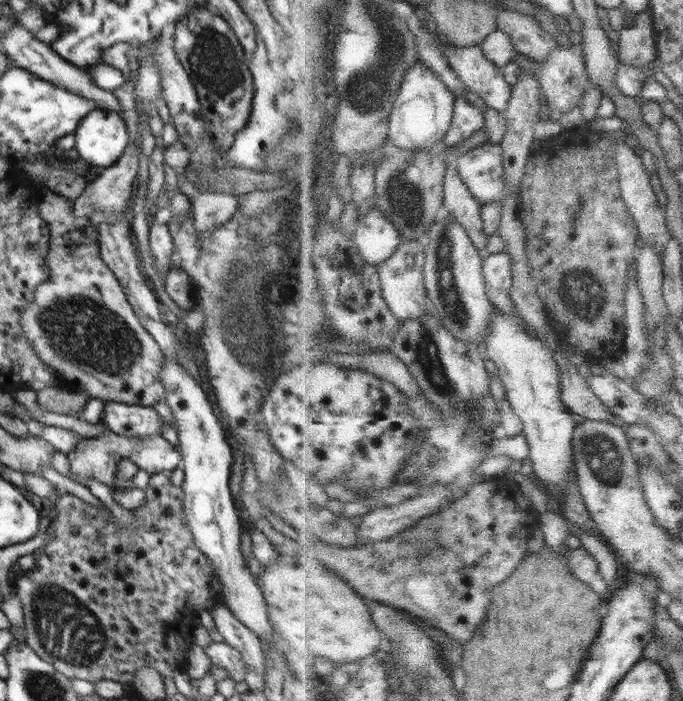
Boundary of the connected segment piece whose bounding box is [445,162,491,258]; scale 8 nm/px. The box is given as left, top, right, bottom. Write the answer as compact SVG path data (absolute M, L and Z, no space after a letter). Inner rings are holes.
M449 163L446 174L445 204L452 211L452 215L468 229L468 233L475 241L484 258L488 257L490 249L490 235L486 232L482 210L484 204L472 196L468 184L462 180L458 166Z

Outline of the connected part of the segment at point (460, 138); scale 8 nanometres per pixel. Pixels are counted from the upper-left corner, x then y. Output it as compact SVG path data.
M462 96L457 97L455 122L446 135L443 145L450 150L458 148L464 140L472 138L478 130L486 127L486 114L482 108L478 108Z

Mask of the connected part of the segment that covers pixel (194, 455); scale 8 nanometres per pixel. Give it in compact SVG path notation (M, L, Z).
M162 352L159 376L164 386L164 401L170 407L175 426L178 427L179 451L182 469L185 472L181 490L184 494L183 510L187 518L193 541L212 563L217 584L222 586L224 602L244 626L254 632L260 640L273 644L273 626L268 618L267 606L260 587L254 582L246 567L241 543L240 517L234 507L229 490L232 452L225 430L214 416L204 390L186 370Z

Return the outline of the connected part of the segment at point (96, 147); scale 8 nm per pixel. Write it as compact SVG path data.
M112 109L88 112L73 133L74 153L93 166L112 166L129 145L126 123Z

